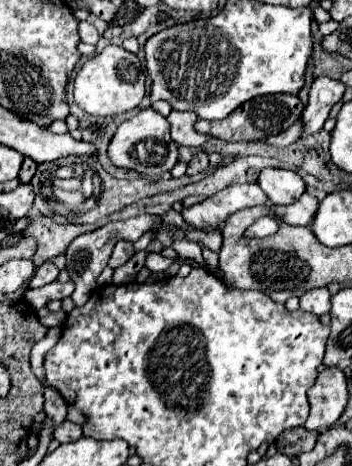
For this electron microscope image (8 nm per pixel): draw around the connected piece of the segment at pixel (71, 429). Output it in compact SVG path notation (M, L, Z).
M62 421L56 429L54 429L54 439L58 439L60 443L68 443L68 441L78 441L82 437L82 427L72 423L72 421Z

